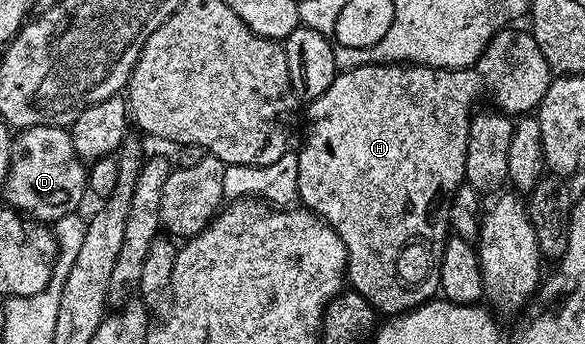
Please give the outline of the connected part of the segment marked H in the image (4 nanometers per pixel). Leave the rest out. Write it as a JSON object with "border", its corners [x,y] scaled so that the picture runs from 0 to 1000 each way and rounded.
{"border":[[[853,81],[839,108],[831,140],[824,145],[817,174],[800,201],[740,201],[737,189],[704,189],[699,183],[634,183],[631,189],[610,189],[607,201],[588,201],[579,209],[571,235],[537,294],[528,297],[520,317],[520,352],[530,366],[523,375],[523,401],[516,410],[516,433],[509,448],[509,584],[533,619],[556,637],[581,683],[581,695],[591,721],[591,802],[595,828],[603,849],[622,858],[629,881],[648,913],[679,916],[697,910],[713,898],[728,875],[737,872],[752,840],[752,776],[756,744],[766,686],[766,654],[761,640],[749,642],[749,616],[756,608],[756,584],[768,587],[776,558],[793,535],[797,520],[797,442],[800,439],[800,381],[803,378],[803,343],[812,326],[817,291],[832,270],[843,302],[856,326],[879,334],[887,326],[885,302],[897,288],[899,270],[885,259],[885,247],[906,247],[908,308],[920,308],[937,265],[944,215],[930,160],[923,160],[923,137],[916,137],[916,113],[897,81],[858,84]]]}

